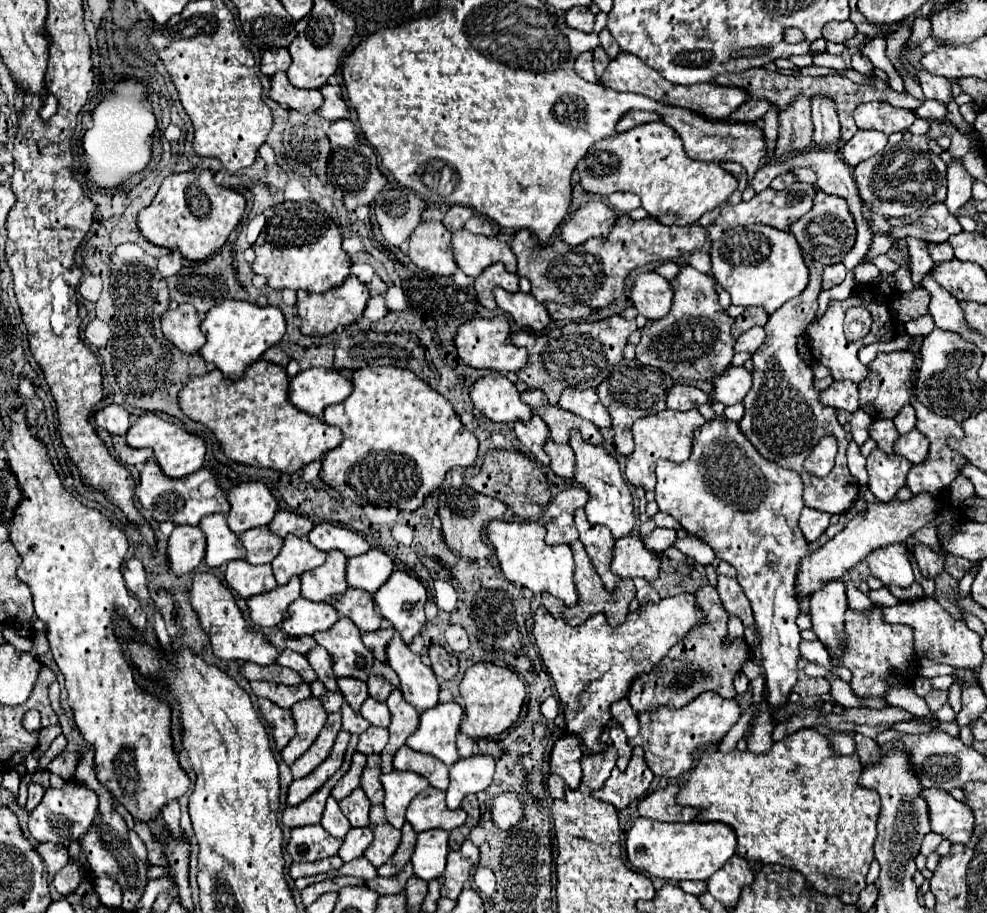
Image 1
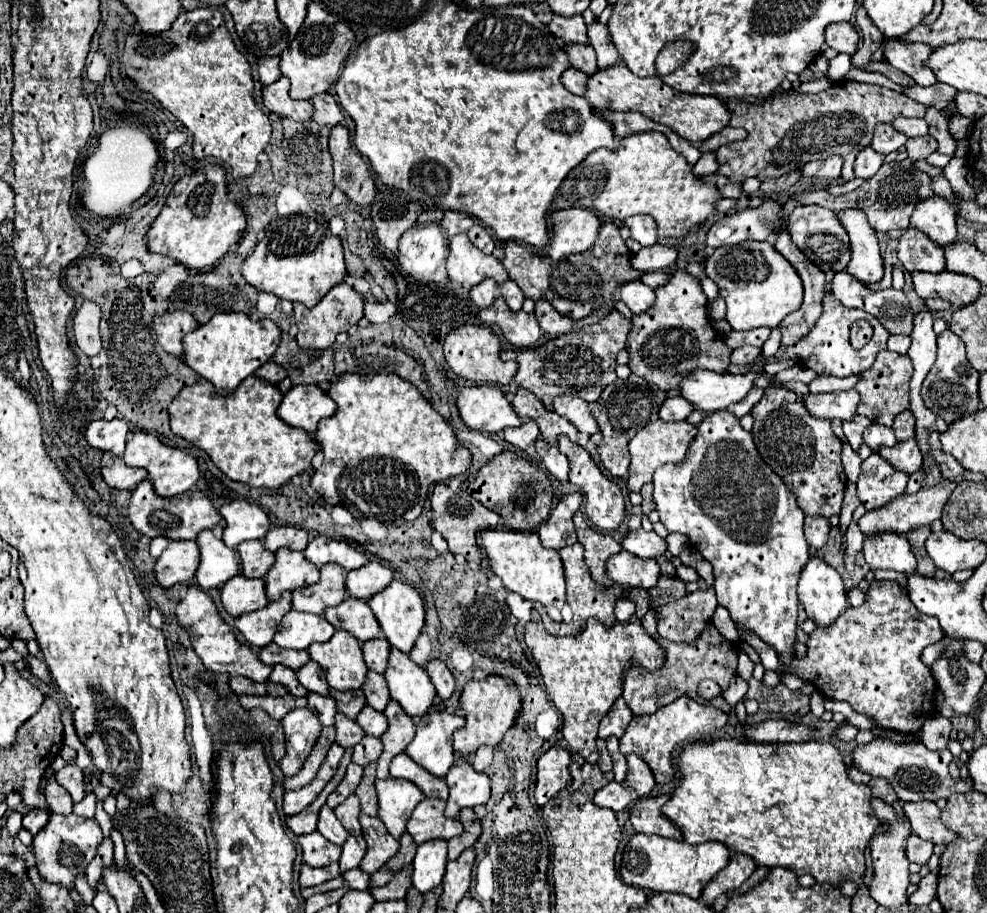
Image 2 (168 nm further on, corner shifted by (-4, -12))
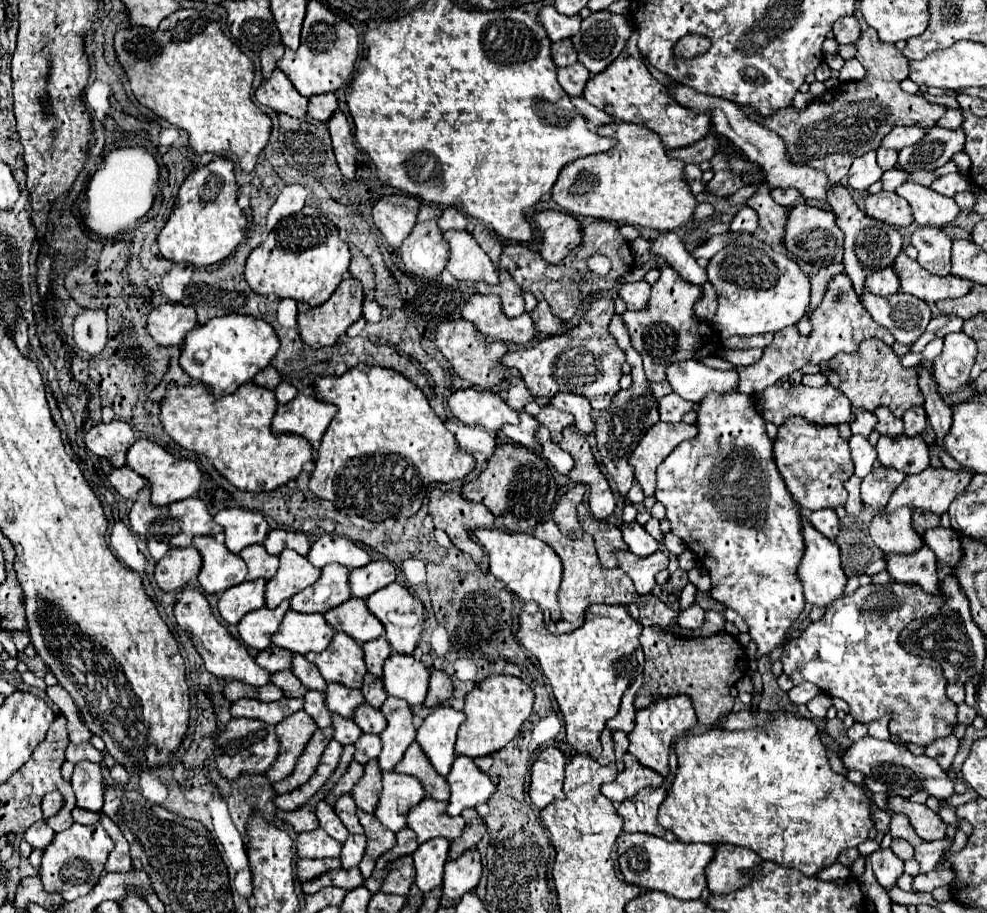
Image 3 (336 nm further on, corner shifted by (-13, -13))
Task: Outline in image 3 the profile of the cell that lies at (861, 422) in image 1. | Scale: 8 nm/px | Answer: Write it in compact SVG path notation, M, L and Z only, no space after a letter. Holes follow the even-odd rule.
M854 409L854 421L850 423L852 433L858 433L858 435L862 435L862 437L868 439L868 435L870 435L872 429L874 429L874 425L876 425L876 415L874 415L874 413Z

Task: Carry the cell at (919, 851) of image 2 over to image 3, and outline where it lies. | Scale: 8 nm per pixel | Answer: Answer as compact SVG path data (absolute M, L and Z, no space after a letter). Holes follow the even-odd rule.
M894 839L890 847L892 847L892 851L894 851L902 861L914 857L914 847L912 847L906 839Z

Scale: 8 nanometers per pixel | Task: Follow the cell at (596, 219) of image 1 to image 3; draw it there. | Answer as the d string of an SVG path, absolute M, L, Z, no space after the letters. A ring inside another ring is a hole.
M540 211L536 223L542 231L540 255L548 263L558 263L574 247L582 243L582 223L578 217L564 211Z

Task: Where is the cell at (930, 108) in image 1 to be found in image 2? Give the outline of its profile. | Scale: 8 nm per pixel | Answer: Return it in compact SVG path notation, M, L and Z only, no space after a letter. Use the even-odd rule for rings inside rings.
M897 118L891 122L891 126L905 134L907 138L917 138L917 136L925 136L927 134L927 122L923 118Z

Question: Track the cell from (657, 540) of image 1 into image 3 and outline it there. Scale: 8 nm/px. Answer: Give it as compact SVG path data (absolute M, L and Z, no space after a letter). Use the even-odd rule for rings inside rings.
M636 521L622 525L622 537L628 543L628 549L638 557L652 555L658 549L658 543L654 541L654 537Z

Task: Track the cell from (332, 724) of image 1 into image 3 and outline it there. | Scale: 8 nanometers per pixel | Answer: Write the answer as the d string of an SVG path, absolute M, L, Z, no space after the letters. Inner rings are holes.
M326 727L326 729L318 729L318 731L312 735L312 739L310 739L310 743L306 745L302 757L298 759L298 765L296 765L294 773L292 773L290 777L286 777L284 781L274 783L274 789L276 789L278 795L288 793L288 791L294 791L296 787L304 785L304 783L316 773L316 767L318 767L318 763L320 763L320 757L322 757L322 753L324 753L326 745L330 743L330 739L334 739L332 733L334 733L334 729L332 729L332 727Z

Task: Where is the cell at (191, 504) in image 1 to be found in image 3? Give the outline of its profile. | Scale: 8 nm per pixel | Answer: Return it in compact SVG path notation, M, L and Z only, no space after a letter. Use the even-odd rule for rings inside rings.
M146 485L138 493L128 519L130 519L130 527L132 527L134 533L138 533L138 535L142 535L146 539L164 541L164 543L168 543L172 547L190 547L192 539L196 535L214 535L214 529L216 529L214 517L210 515L210 511L208 511L208 507L206 507L206 503L202 499L190 497L190 499L184 499L184 501L178 501L178 503L156 507L150 501L150 485Z

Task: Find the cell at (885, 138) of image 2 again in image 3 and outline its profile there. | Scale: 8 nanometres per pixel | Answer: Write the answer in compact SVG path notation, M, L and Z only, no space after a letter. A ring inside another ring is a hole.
M880 147L876 153L878 153L878 165L880 165L884 171L892 169L892 167L896 165L896 161L898 161L898 151L894 151L894 149Z

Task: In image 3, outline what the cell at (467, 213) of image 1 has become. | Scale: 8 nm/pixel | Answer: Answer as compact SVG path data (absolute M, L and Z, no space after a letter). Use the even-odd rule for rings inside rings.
M446 207L444 209L444 213L442 213L442 217L438 219L438 227L442 229L442 231L450 231L450 229L466 229L468 227L468 217L466 215L462 215L458 209L454 209L454 207Z

